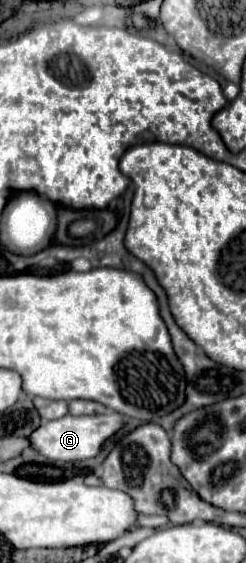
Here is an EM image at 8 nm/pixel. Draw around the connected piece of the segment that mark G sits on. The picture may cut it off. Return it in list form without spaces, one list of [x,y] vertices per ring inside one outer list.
[[[106,413],[106,415],[82,415],[72,417],[64,415],[60,419],[44,421],[38,429],[30,433],[30,449],[50,461],[82,461],[94,457],[102,443],[114,435],[124,425],[124,417],[120,413]]]

